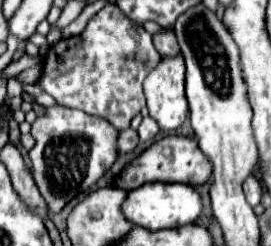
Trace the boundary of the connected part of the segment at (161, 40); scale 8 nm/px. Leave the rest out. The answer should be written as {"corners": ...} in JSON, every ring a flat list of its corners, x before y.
{"corners":[[172,32,156,34,156,36,154,36,154,46,156,46,156,50,160,52,160,56,164,56,164,58,172,58,172,56,178,56,178,54,180,54,176,36,174,36]]}

